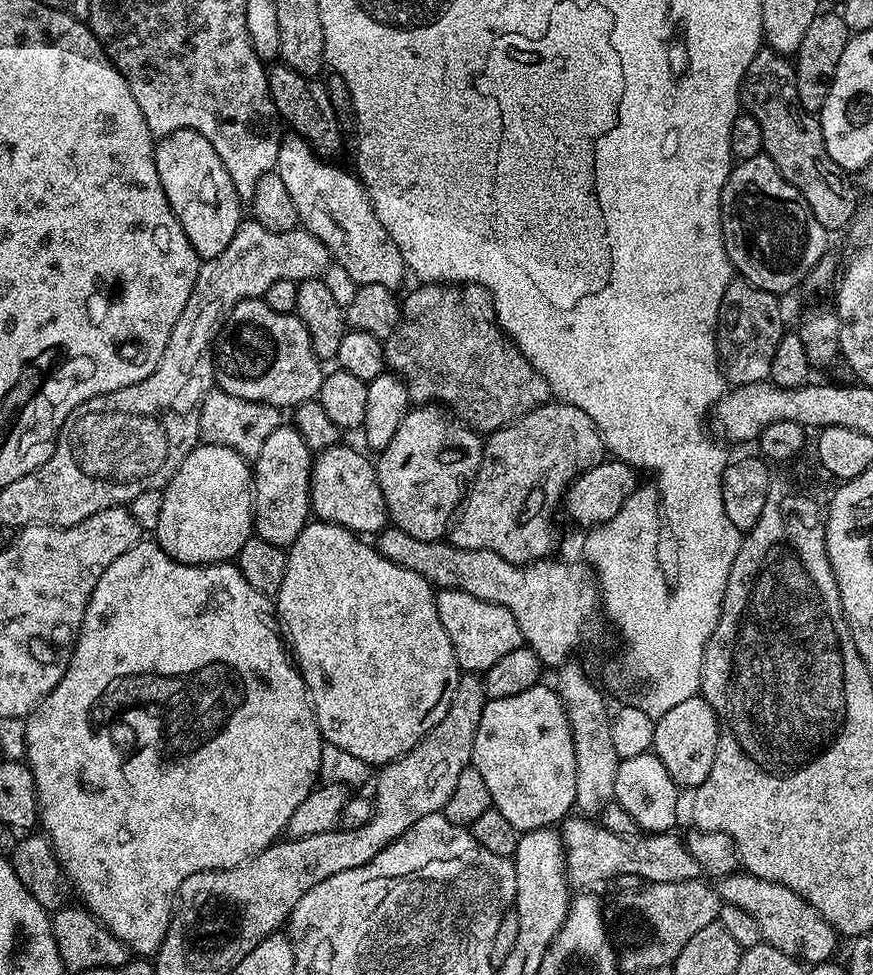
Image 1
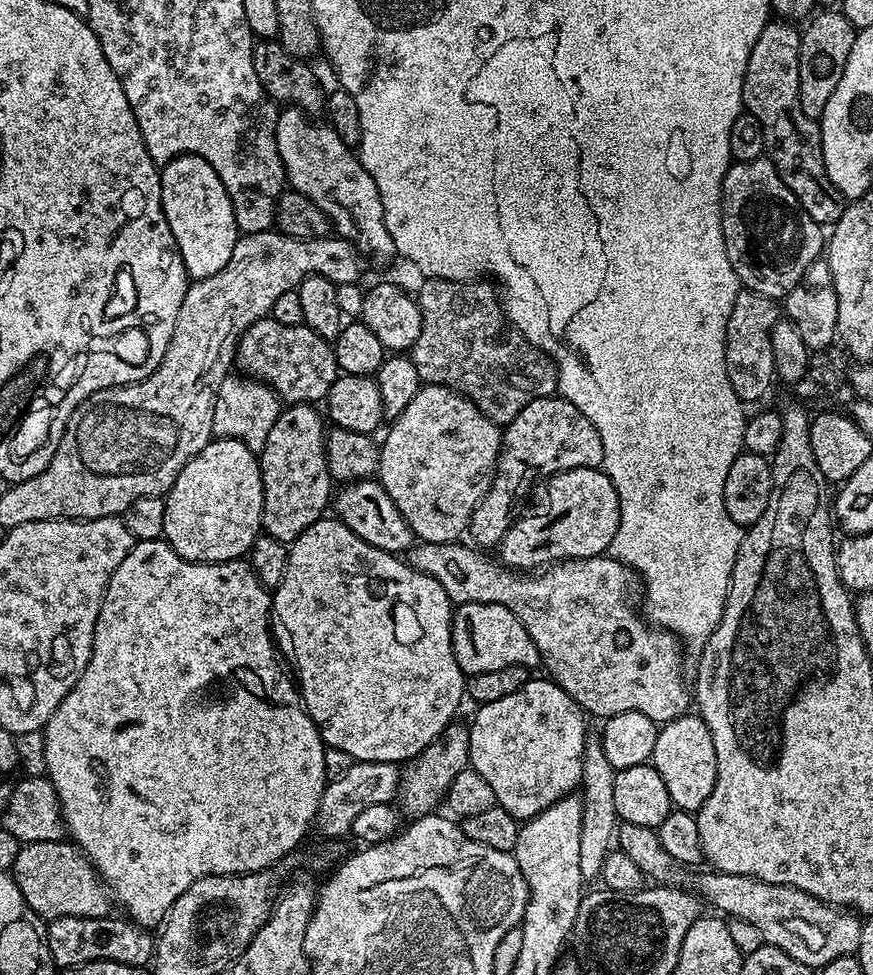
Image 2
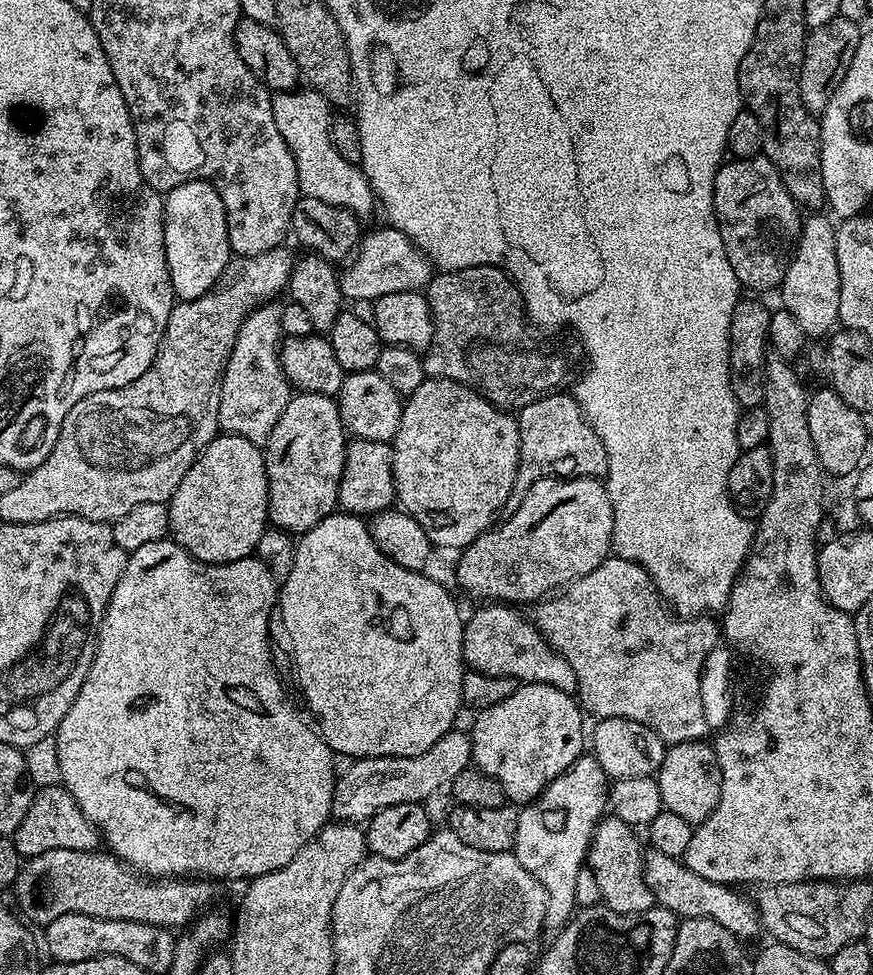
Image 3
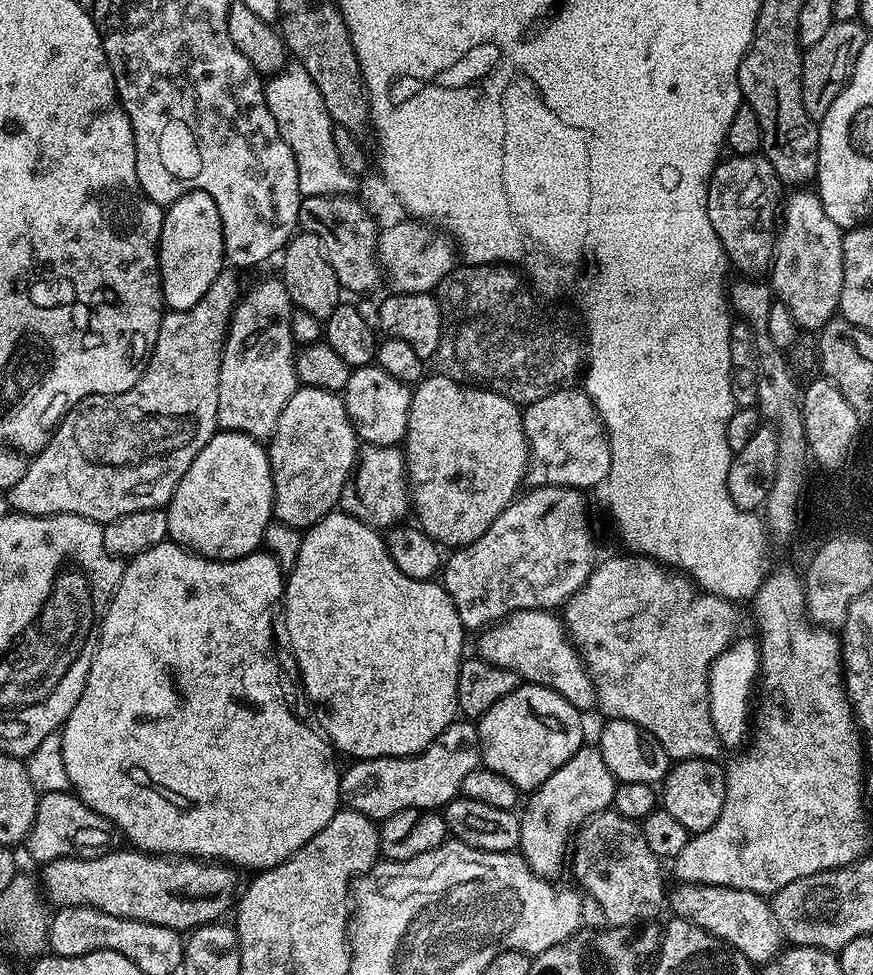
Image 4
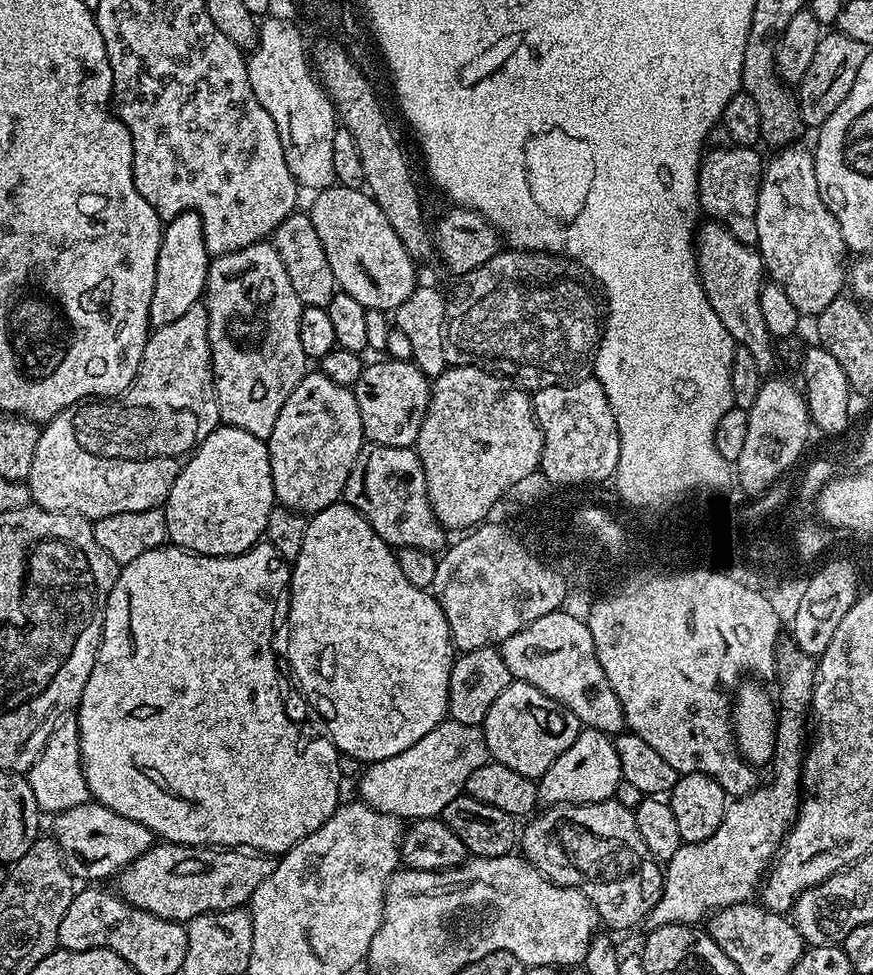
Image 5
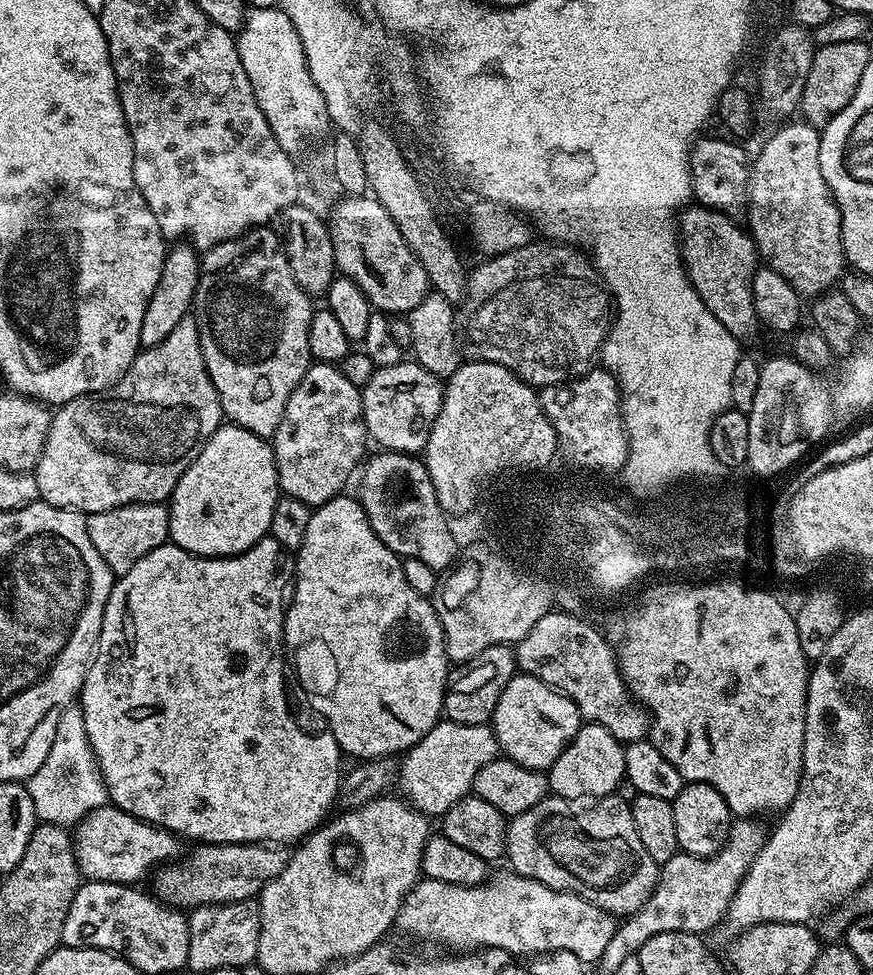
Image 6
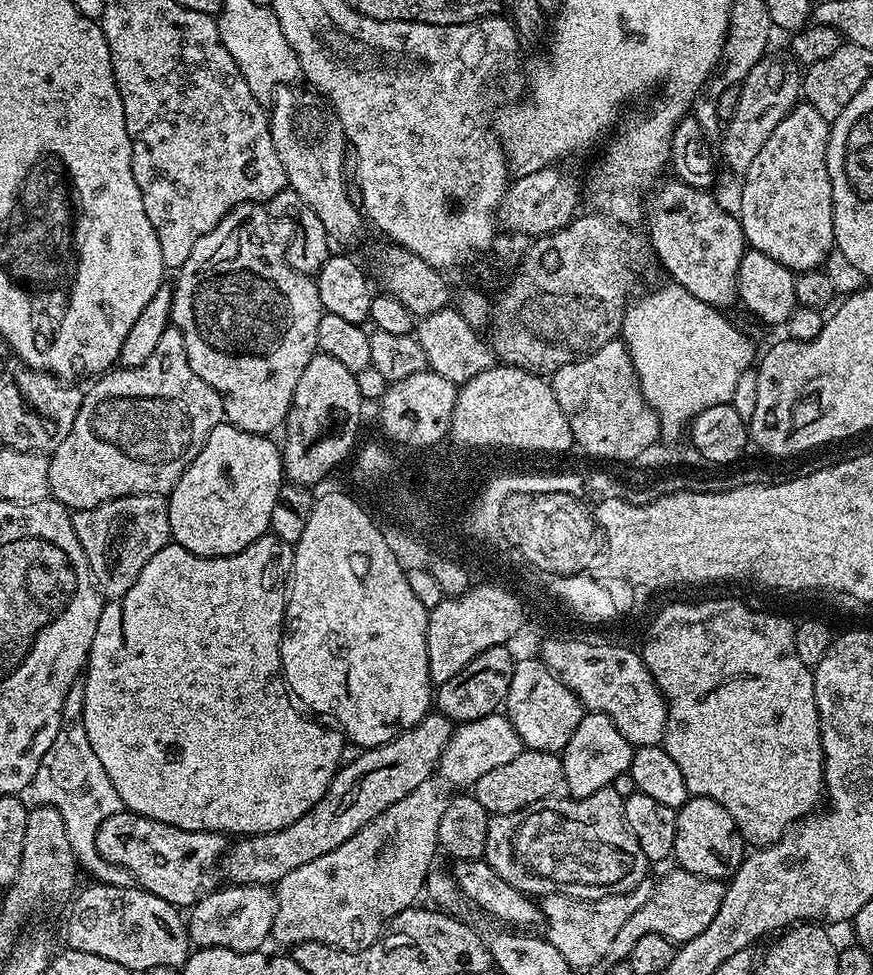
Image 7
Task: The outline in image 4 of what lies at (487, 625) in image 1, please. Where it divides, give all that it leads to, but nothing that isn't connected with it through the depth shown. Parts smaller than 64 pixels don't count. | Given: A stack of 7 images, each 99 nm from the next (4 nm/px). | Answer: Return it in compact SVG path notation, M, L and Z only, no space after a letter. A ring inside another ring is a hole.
M543 608L522 610L521 612L516 612L513 616L507 616L505 620L483 629L479 636L479 659L490 662L494 666L502 666L506 670L516 673L521 681L530 684L541 684L544 688L554 690L562 698L566 698L566 702L570 702L570 706L581 710L587 710L587 708L595 709L597 707L596 689L592 678L588 675L587 668L584 667L580 653L572 645L572 638L568 635L567 627L562 623L559 615Z

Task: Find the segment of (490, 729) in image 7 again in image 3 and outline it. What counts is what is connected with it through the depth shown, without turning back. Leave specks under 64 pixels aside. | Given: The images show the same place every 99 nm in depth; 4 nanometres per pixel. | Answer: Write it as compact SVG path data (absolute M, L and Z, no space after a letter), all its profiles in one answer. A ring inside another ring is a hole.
M459 730L448 732L421 756L361 757L353 761L350 770L337 777L334 798L331 799L331 817L341 823L360 824L378 810L386 810L386 806L427 801L427 796L434 795L443 784L444 787L451 785L455 776L471 764L472 742L469 733Z

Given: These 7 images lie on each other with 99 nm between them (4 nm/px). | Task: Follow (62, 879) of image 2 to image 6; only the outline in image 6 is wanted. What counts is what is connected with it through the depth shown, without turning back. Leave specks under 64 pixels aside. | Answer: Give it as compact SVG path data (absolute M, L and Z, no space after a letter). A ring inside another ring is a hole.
M267 842L258 844L200 844L180 866L171 865L156 875L155 895L177 910L204 904L229 904L259 897L260 891L286 870L289 849Z

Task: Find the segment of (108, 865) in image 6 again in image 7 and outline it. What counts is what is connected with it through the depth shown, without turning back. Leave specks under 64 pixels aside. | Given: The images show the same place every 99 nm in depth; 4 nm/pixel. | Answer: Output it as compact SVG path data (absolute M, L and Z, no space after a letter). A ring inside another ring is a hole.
M122 810L102 822L96 845L98 854L102 854L106 862L130 870L139 887L175 904L177 909L188 910L206 894L216 891L216 876L218 880L226 851L224 840L219 832L182 830L178 826L140 816L137 812Z

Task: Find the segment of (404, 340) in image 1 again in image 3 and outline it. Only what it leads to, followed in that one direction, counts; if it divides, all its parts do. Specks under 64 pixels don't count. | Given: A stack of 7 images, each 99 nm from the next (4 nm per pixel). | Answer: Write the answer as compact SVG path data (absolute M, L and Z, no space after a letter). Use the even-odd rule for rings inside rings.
M489 264L457 272L437 271L428 281L426 295L432 311L434 334L422 356L425 377L465 384L478 395L485 396L495 408L505 410L525 408L530 402L538 402L559 389L556 387L563 382L568 364L562 353L548 348L546 341L536 340L537 333L529 327L530 321L524 311L524 299L507 272Z

